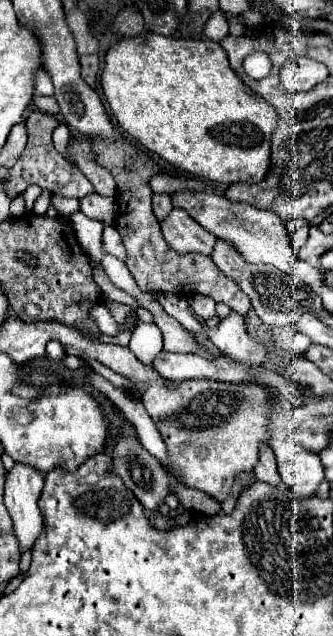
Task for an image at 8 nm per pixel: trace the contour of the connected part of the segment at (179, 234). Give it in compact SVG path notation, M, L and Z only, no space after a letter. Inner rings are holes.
M177 207L161 221L161 231L169 247L173 247L177 253L211 255L215 245L215 235L197 225L197 221Z

